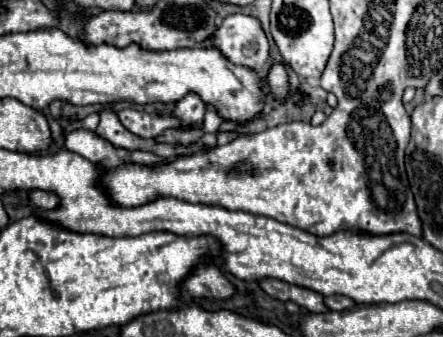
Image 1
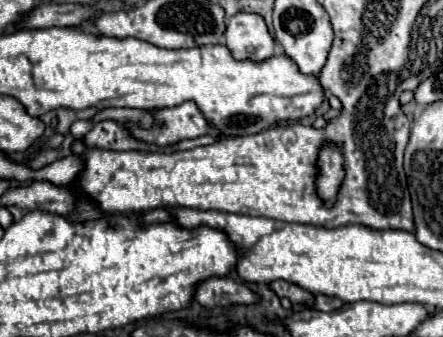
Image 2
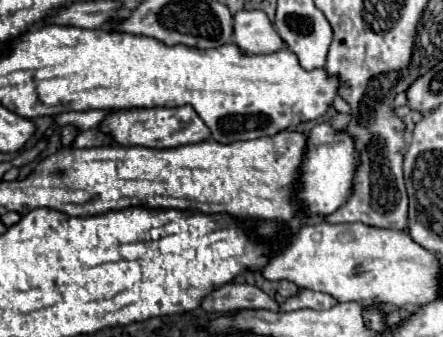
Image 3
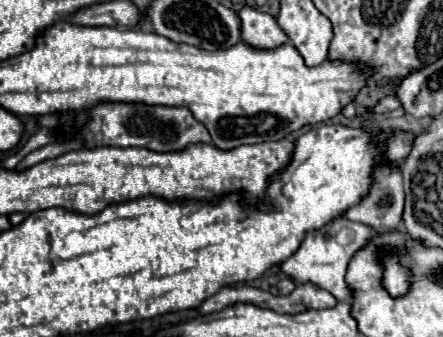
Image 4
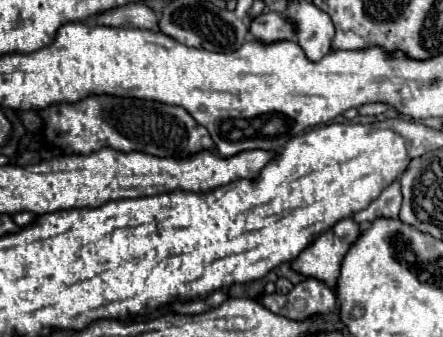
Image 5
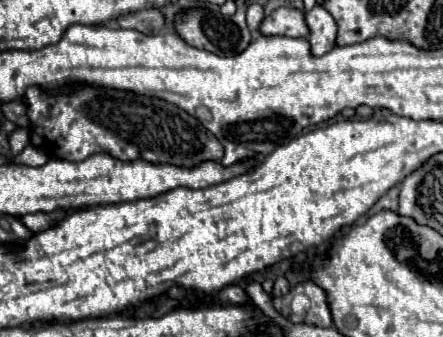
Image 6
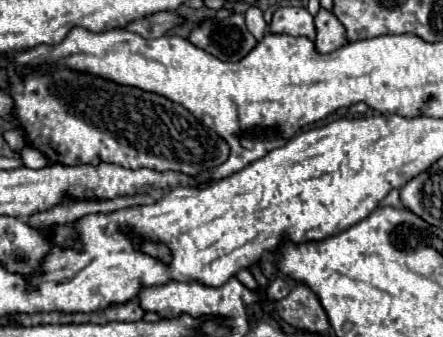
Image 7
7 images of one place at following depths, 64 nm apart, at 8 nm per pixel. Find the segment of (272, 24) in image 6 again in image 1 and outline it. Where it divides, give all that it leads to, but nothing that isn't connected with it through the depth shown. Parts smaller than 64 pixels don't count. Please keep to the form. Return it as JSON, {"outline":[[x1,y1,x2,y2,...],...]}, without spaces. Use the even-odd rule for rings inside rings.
{"outline":[[232,14,222,20,212,44,224,52,228,60,240,66,264,72,270,60,270,44,262,24,254,16]]}

